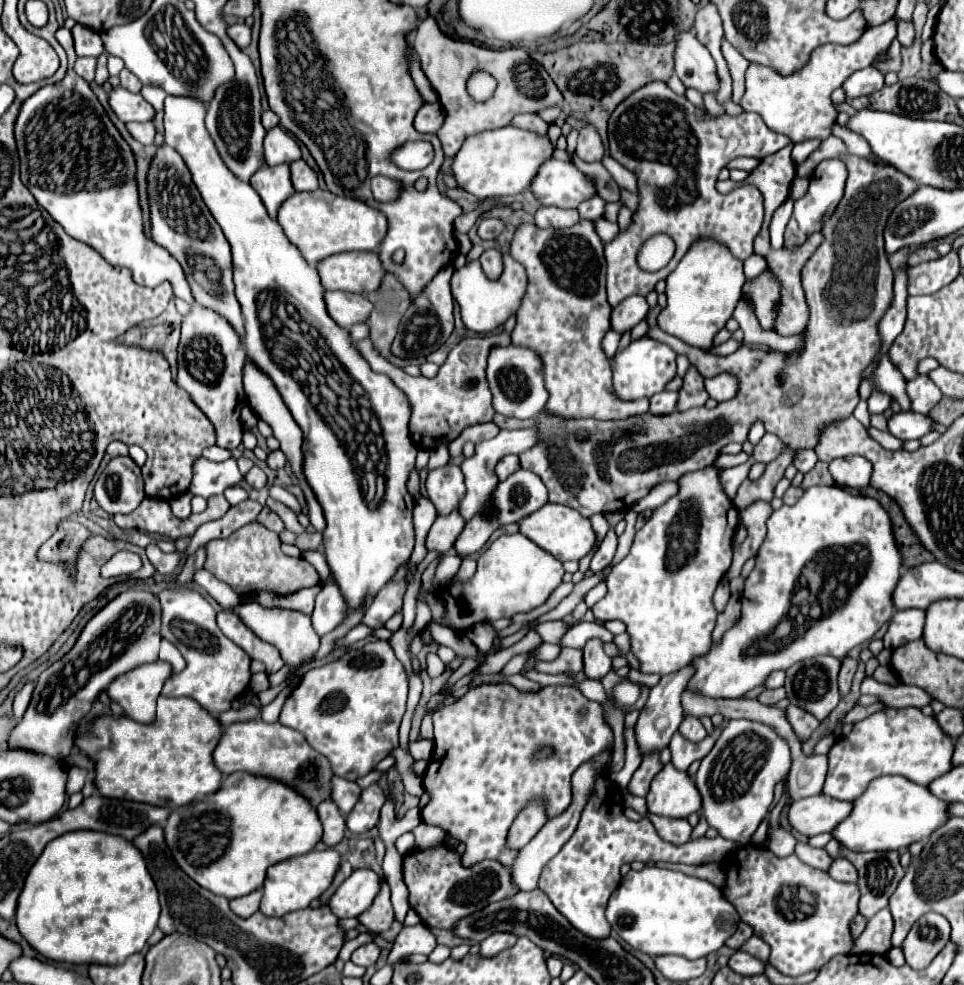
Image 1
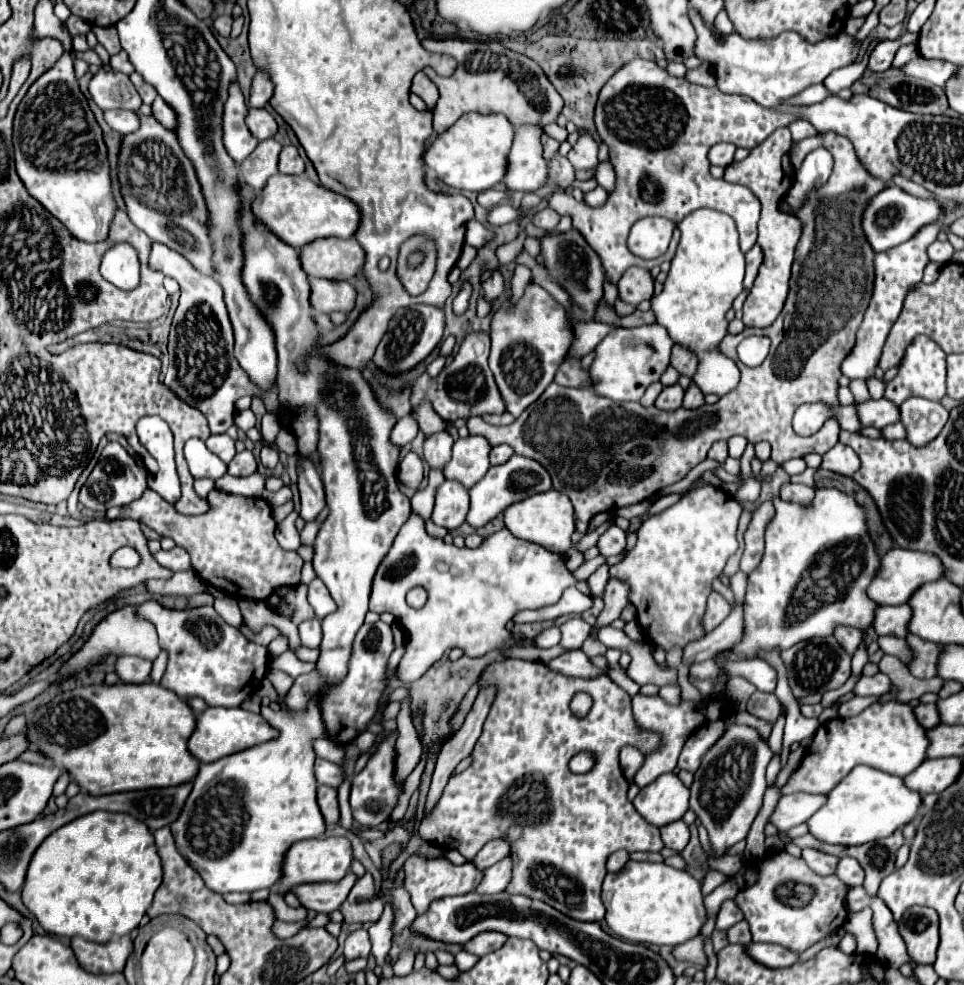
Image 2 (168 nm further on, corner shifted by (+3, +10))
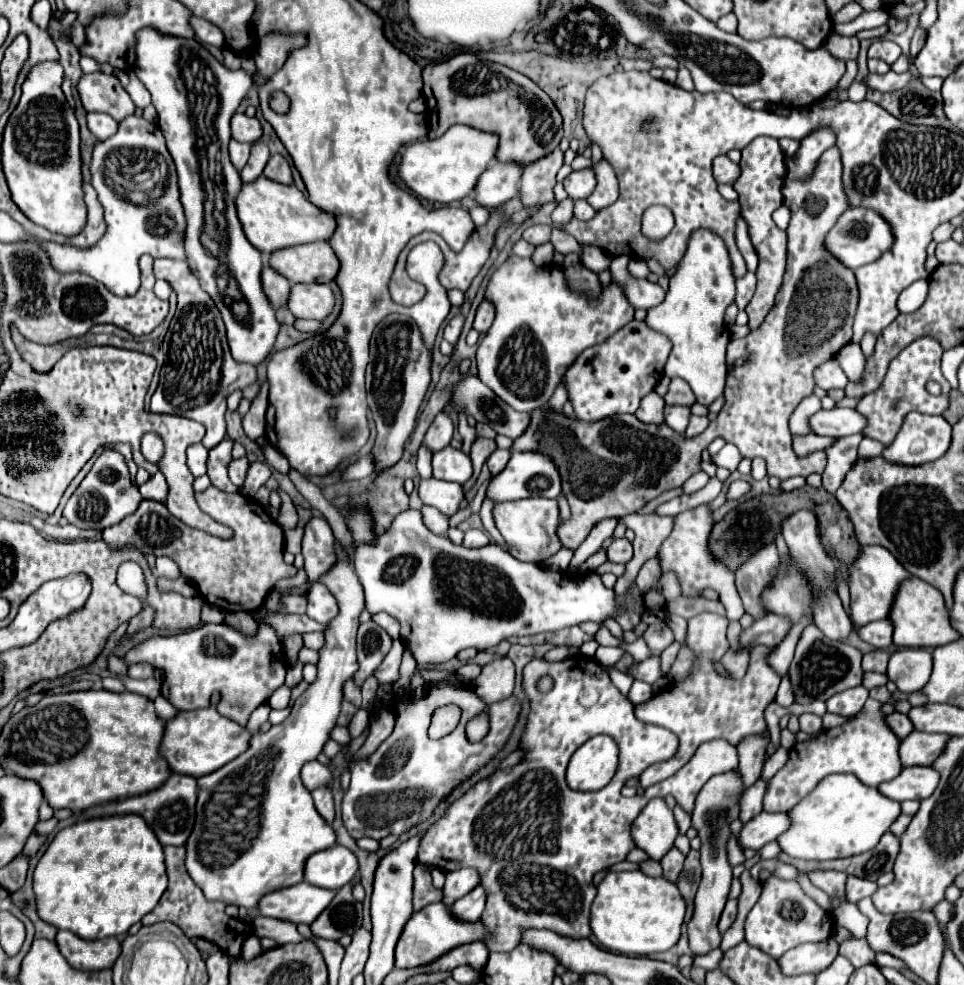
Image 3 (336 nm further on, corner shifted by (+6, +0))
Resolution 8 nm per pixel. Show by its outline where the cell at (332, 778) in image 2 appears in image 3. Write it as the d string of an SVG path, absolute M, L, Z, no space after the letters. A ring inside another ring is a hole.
M311 760L301 768L301 780L307 790L315 790L323 784L331 784L331 772L321 762Z

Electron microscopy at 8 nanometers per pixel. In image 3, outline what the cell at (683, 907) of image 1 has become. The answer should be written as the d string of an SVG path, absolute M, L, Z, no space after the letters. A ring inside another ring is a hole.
M609 872L601 884L597 886L597 896L591 906L591 932L595 934L597 942L617 954L627 954L627 956L647 956L653 952L663 952L669 950L673 944L677 944L679 934L681 934L681 924L685 918L685 900L681 898L679 890L675 884L663 878L651 878L645 876L643 872Z

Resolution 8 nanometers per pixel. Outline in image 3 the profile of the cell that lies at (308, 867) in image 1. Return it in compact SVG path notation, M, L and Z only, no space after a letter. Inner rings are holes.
M331 846L313 854L305 864L305 880L313 886L339 890L357 874L357 856L345 846Z

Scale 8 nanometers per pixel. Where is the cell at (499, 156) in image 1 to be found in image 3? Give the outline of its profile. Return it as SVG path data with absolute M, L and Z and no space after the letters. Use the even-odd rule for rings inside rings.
M461 124L453 126L441 138L425 138L403 146L401 160L397 164L397 176L417 198L451 204L471 194L471 188L475 188L479 174L483 174L487 164L495 158L497 142L499 138L491 132L479 132Z

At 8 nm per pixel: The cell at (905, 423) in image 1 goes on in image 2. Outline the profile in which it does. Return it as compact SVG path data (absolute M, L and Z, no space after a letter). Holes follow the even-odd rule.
M868 400L858 404L858 416L862 418L862 424L874 426L874 428L886 428L890 424L900 422L900 408L894 402L882 400Z

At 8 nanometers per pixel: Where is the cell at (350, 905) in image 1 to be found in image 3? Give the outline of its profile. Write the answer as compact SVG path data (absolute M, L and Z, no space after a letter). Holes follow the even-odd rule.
M307 882L269 892L257 902L259 916L269 916L277 920L287 920L293 924L311 924L323 908L333 900L335 892Z

